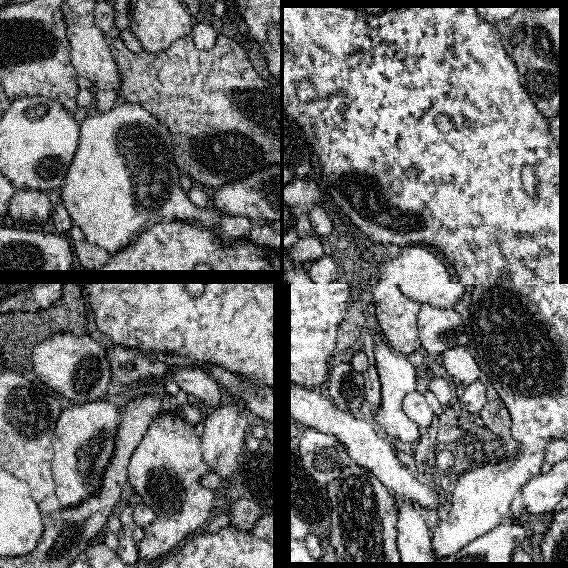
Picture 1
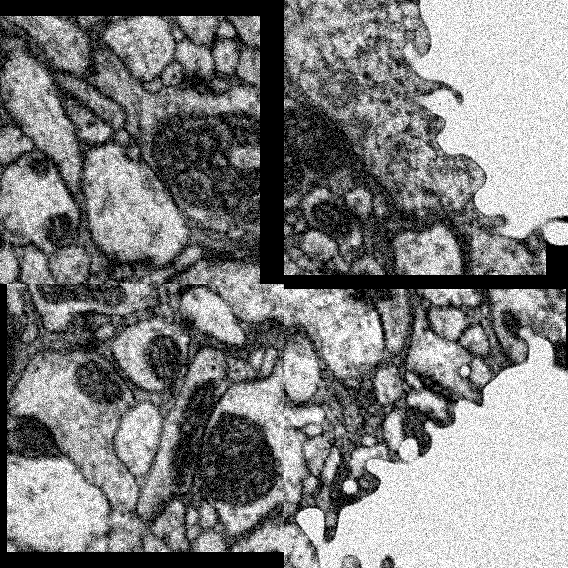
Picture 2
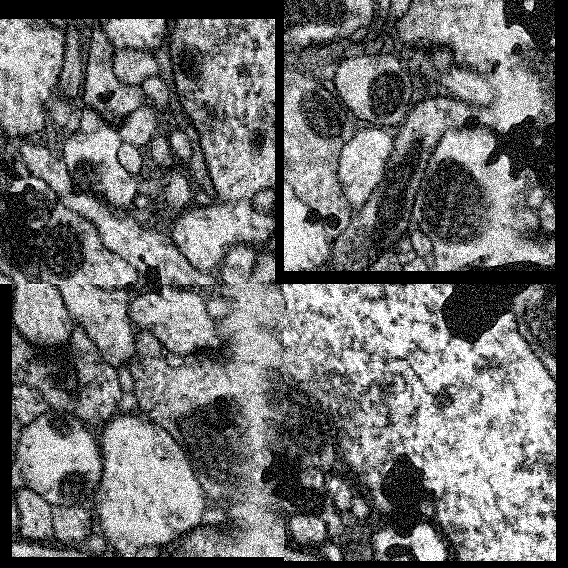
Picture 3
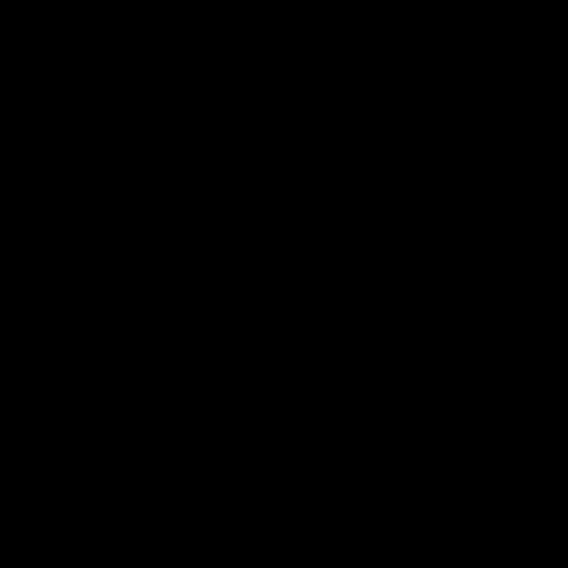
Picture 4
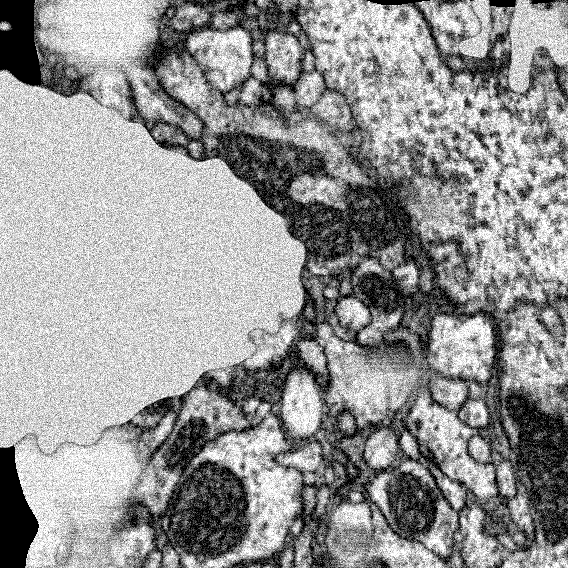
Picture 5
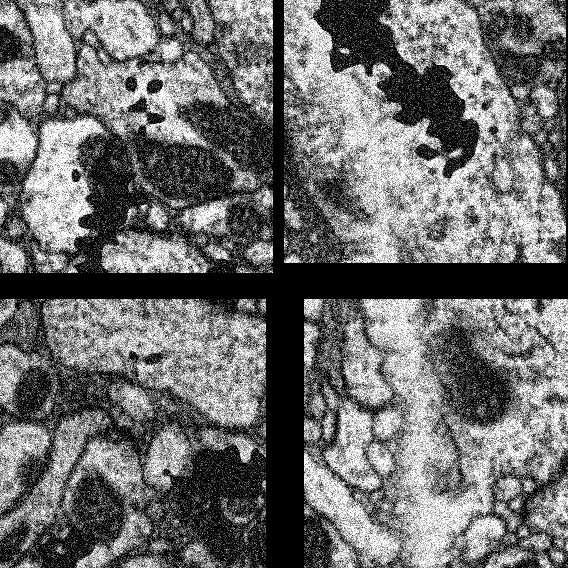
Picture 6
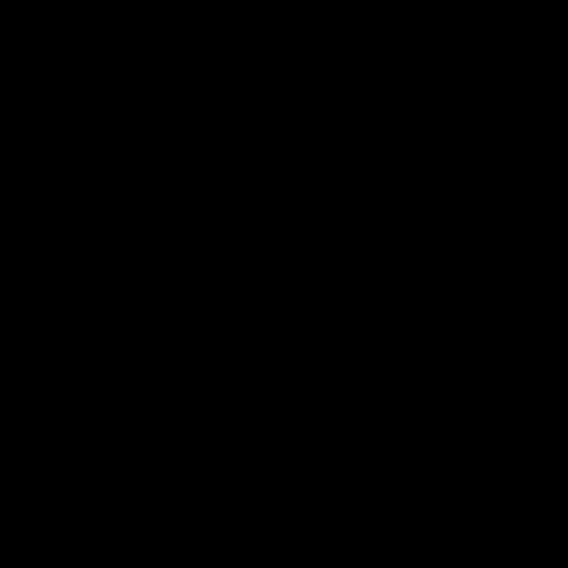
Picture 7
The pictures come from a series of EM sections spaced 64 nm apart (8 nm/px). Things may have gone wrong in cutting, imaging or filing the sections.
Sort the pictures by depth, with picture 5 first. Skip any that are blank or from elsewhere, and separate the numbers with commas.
5, 2, 3, 6, 1

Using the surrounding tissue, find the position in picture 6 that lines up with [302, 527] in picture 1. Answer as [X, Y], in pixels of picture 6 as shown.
[215, 567]

